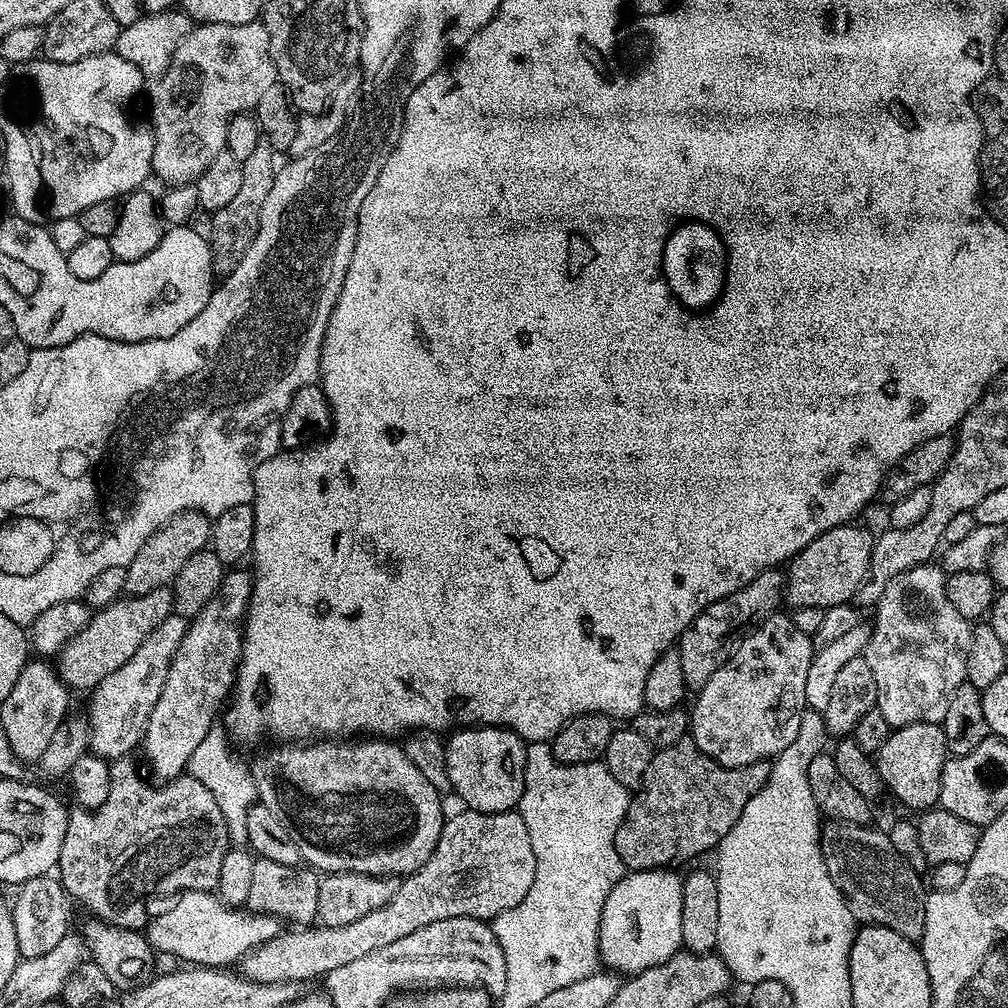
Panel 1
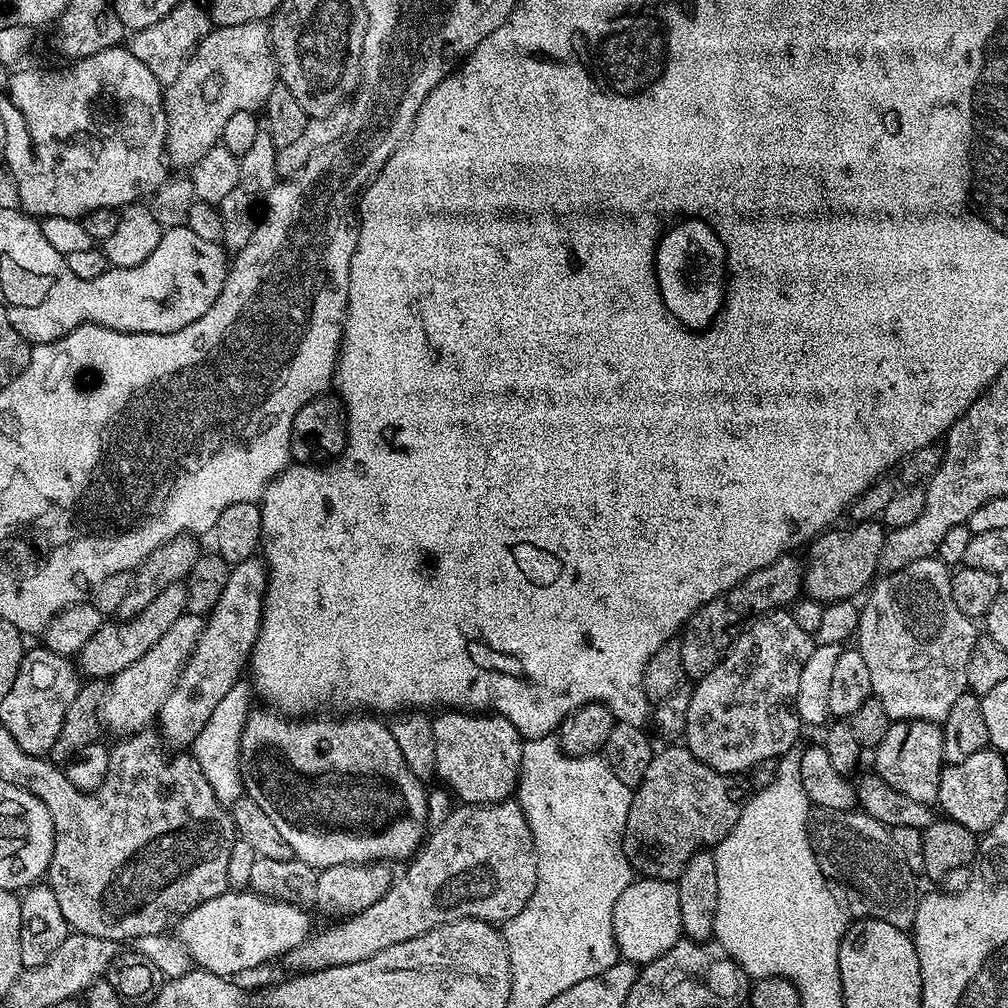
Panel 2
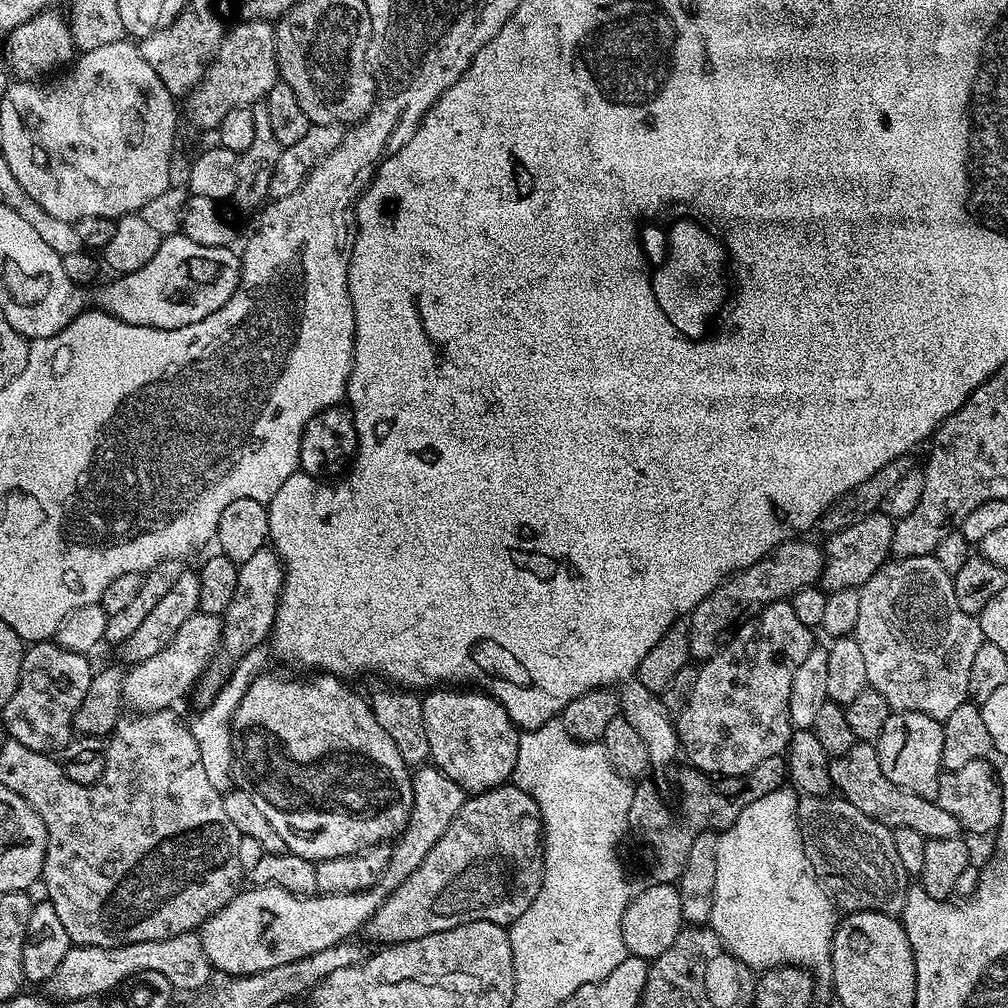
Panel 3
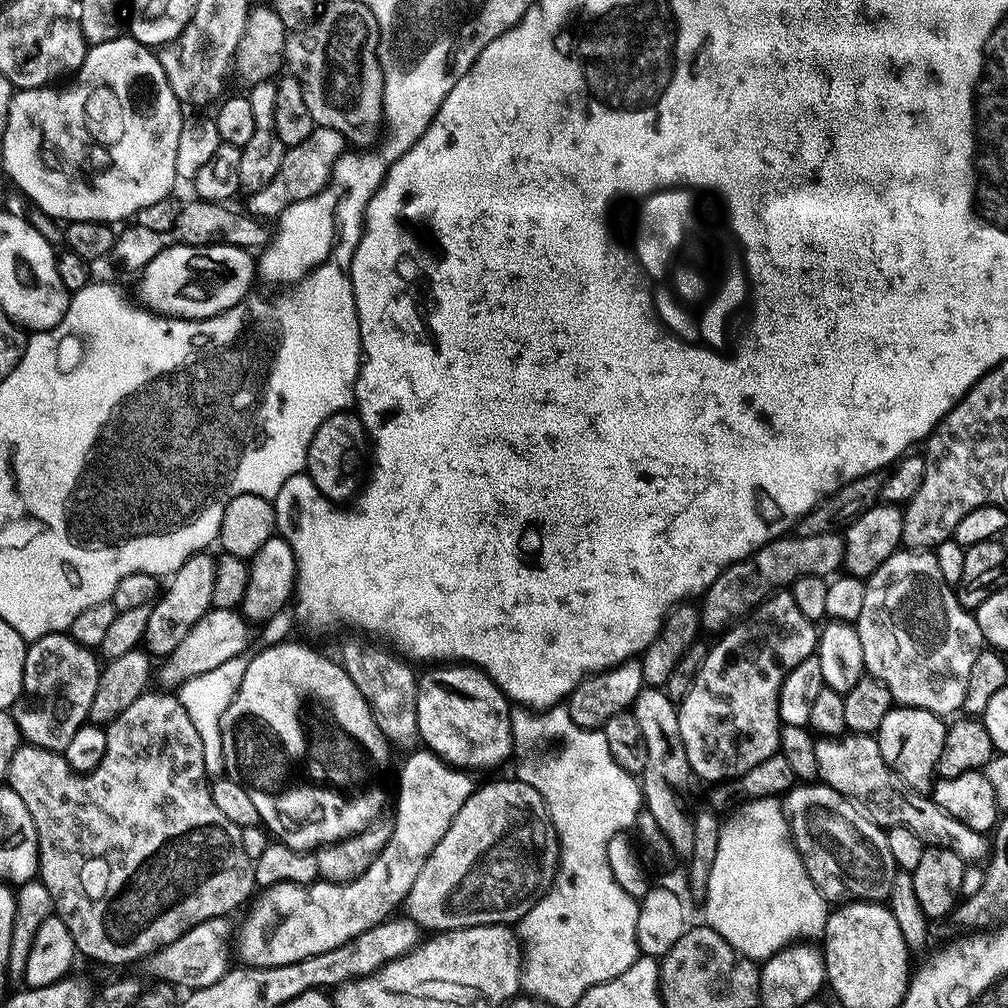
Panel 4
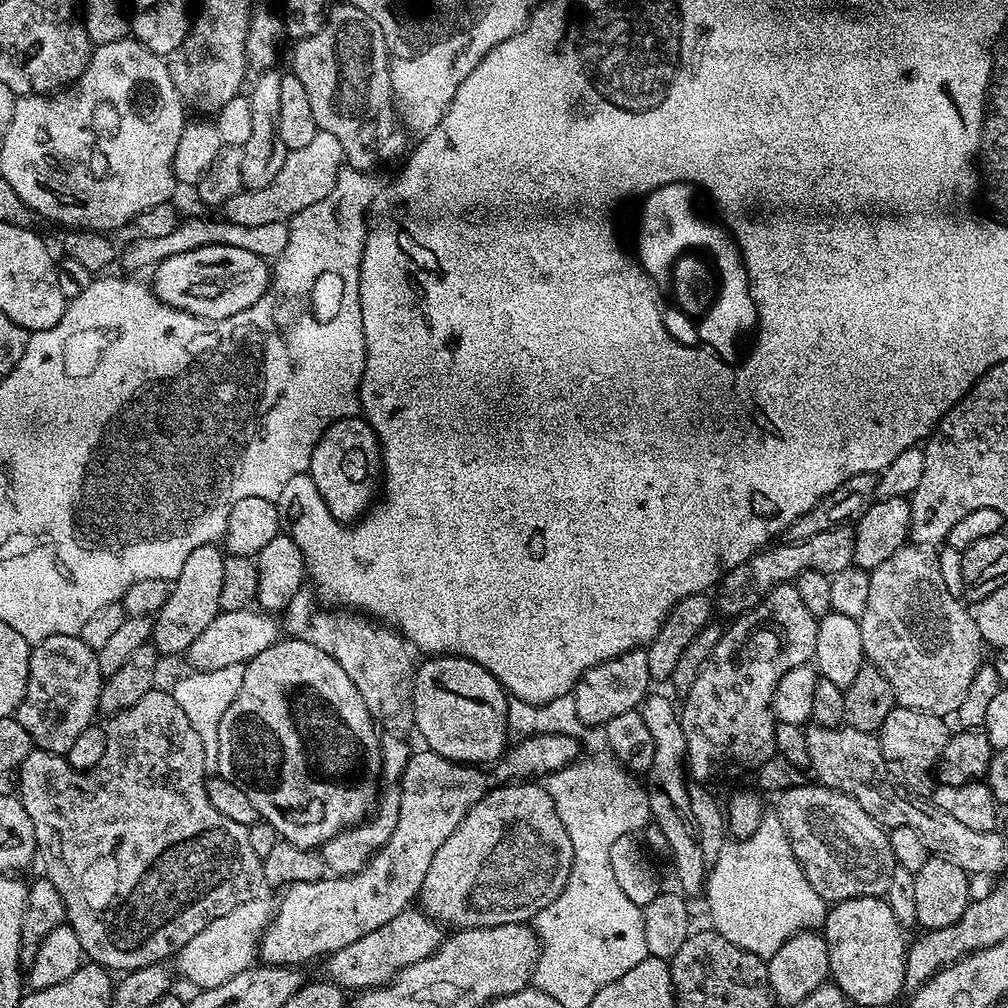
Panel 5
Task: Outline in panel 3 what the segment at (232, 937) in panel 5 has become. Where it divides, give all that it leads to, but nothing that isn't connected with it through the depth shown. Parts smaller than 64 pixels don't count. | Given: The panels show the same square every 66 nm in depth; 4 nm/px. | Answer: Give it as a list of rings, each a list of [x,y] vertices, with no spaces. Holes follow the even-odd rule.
[[[195,931],[183,932],[174,938],[162,938],[154,942],[136,942],[130,946],[103,948],[102,946],[82,946],[77,944],[69,948],[62,966],[50,974],[46,982],[47,995],[53,1001],[67,1002],[81,1000],[87,996],[103,997],[104,992],[112,992],[123,980],[131,981],[141,972],[166,974],[173,989],[185,988],[196,992],[211,976],[214,976],[212,963],[206,958],[199,935]]]

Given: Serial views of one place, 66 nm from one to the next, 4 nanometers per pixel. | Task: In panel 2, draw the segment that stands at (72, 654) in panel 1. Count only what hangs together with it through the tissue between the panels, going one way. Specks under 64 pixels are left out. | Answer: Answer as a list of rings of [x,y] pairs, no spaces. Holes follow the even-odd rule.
[[[179,583],[166,587],[166,590],[158,594],[136,617],[120,620],[115,622],[116,624],[101,624],[98,634],[94,634],[94,638],[90,638],[90,642],[82,646],[78,657],[79,671],[88,680],[111,681],[113,676],[126,670],[126,666],[138,662],[138,658],[142,658],[142,654],[146,654],[146,650],[150,650],[158,642],[158,638],[162,638],[162,634],[166,634],[166,630],[174,626],[174,622],[178,622],[178,618],[187,607],[188,590],[183,583]]]

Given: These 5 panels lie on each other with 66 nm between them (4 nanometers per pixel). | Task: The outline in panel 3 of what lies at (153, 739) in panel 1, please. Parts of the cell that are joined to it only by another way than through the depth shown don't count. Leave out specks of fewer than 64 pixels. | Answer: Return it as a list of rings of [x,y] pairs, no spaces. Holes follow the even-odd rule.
[[[265,546],[255,551],[238,567],[238,586],[234,586],[234,598],[224,611],[220,629],[220,652],[205,669],[198,681],[198,692],[212,698],[228,679],[229,672],[248,650],[263,645],[271,637],[276,626],[276,611],[284,585],[284,564],[275,547]]]

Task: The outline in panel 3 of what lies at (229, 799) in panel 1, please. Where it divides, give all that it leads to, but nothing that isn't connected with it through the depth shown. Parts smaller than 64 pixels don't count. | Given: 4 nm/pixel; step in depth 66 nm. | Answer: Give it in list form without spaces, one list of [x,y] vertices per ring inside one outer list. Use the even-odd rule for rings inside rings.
[[[260,645],[254,650],[248,650],[238,660],[228,679],[216,692],[215,696],[207,703],[209,704],[200,715],[189,723],[191,733],[198,745],[198,752],[202,757],[202,766],[205,767],[206,778],[213,784],[214,788],[224,793],[231,789],[232,764],[233,764],[233,742],[232,742],[232,718],[242,702],[243,695],[254,682],[254,678],[264,674],[267,669],[268,658],[272,652],[267,645]]]

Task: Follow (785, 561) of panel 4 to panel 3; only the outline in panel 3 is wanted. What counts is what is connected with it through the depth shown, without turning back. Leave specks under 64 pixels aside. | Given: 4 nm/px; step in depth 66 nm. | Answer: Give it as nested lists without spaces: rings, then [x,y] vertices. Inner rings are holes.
[[[797,538],[782,542],[777,548],[770,550],[770,554],[766,554],[758,562],[751,564],[749,568],[744,568],[741,572],[736,572],[729,576],[710,595],[702,598],[702,602],[698,602],[698,606],[687,617],[686,623],[688,626],[688,637],[690,638],[691,659],[696,662],[703,662],[714,658],[714,654],[718,654],[724,649],[724,645],[731,640],[735,632],[745,622],[757,616],[766,606],[770,606],[779,600],[788,600],[798,590],[813,587],[819,581],[823,572],[823,547],[819,543],[817,545],[811,544],[808,538]]]

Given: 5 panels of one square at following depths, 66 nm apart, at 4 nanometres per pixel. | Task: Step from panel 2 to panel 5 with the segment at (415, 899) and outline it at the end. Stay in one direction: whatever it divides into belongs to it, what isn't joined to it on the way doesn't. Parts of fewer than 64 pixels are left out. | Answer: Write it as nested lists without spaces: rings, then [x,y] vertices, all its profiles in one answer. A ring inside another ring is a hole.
[[[516,782],[493,787],[473,804],[462,818],[458,830],[438,846],[430,870],[420,887],[419,907],[441,925],[453,924],[453,929],[489,928],[503,924],[523,924],[531,921],[562,890],[572,865],[572,847],[566,826],[558,818],[558,810],[547,787],[536,782]]]

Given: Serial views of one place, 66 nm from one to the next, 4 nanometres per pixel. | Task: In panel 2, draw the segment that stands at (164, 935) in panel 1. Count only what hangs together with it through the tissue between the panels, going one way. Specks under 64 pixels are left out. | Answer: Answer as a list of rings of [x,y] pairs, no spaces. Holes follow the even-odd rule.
[[[229,890],[223,892],[218,898],[212,898],[210,902],[202,902],[198,906],[194,906],[194,910],[190,910],[185,916],[180,917],[178,923],[175,925],[174,932],[180,941],[180,945],[190,954],[192,963],[197,969],[209,972],[210,974],[236,978],[239,977],[239,972],[248,972],[251,968],[260,968],[263,964],[270,963],[275,956],[280,956],[280,958],[287,957],[290,950],[294,950],[301,942],[313,935],[314,927],[312,928],[312,920],[304,912],[307,911],[299,904],[287,904],[281,900],[271,900],[269,896],[258,896],[251,890]]]

